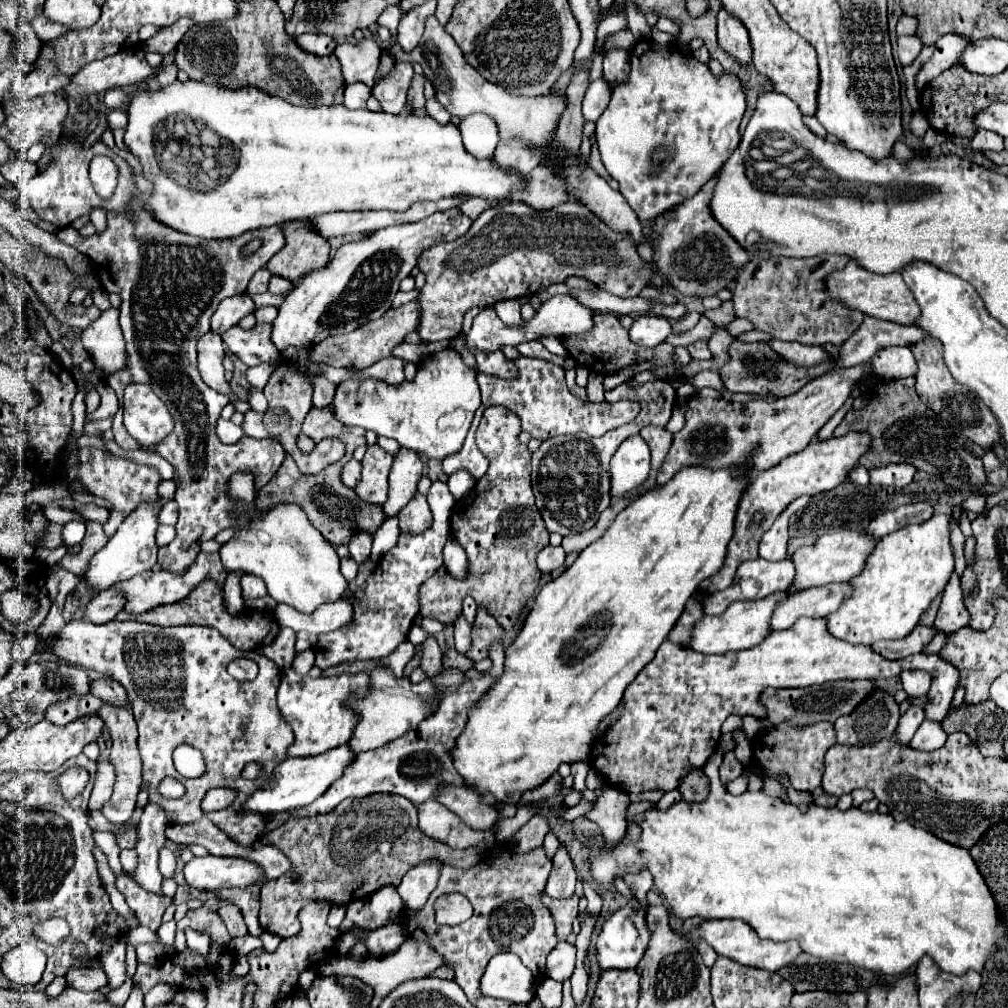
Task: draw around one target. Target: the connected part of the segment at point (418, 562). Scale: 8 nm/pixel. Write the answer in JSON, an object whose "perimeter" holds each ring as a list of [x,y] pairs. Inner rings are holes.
{"perimeter":[[[447,482],[431,484],[429,504],[433,512],[433,526],[427,532],[415,536],[401,532],[395,548],[391,548],[391,552],[381,558],[375,572],[367,578],[365,586],[357,592],[351,592],[349,588],[347,592],[343,592],[341,600],[347,600],[353,606],[353,628],[319,634],[319,642],[315,644],[313,652],[315,664],[321,670],[327,670],[341,662],[385,658],[407,640],[411,624],[419,614],[419,586],[443,564],[443,544],[449,538],[449,518],[451,508],[455,506],[455,498],[451,496]]]}

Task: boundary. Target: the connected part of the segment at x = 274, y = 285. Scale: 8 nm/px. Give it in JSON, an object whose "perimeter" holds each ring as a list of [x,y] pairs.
{"perimeter":[[[273,276],[271,282],[269,282],[269,292],[271,294],[287,294],[287,292],[291,292],[291,288],[293,288],[293,282],[289,282],[285,278],[279,278],[279,276]]]}

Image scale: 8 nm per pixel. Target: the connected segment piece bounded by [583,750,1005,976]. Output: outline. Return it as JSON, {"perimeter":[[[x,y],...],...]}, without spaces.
{"perimeter":[[[717,750],[703,768],[710,779],[709,796],[703,802],[680,800],[667,810],[635,814],[631,822],[641,828],[635,842],[625,834],[613,850],[603,840],[601,850],[599,842],[595,844],[597,834],[583,834],[591,848],[591,878],[603,892],[611,890],[617,878],[645,868],[653,874],[655,886],[675,918],[737,918],[751,924],[759,938],[797,940],[801,950],[811,956],[889,976],[909,972],[927,952],[949,974],[961,976],[971,968],[981,972],[985,958],[999,950],[1005,928],[997,918],[995,900],[967,850],[947,844],[923,828],[897,822],[891,814],[823,808],[815,802],[801,812],[797,804],[763,792],[731,796],[719,777],[721,760],[723,752]]]}

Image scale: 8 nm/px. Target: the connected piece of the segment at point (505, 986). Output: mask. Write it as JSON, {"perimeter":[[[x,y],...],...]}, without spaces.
{"perimeter":[[[511,952],[493,956],[481,978],[485,996],[511,1000],[515,1004],[529,1004],[535,996],[535,974]]]}

